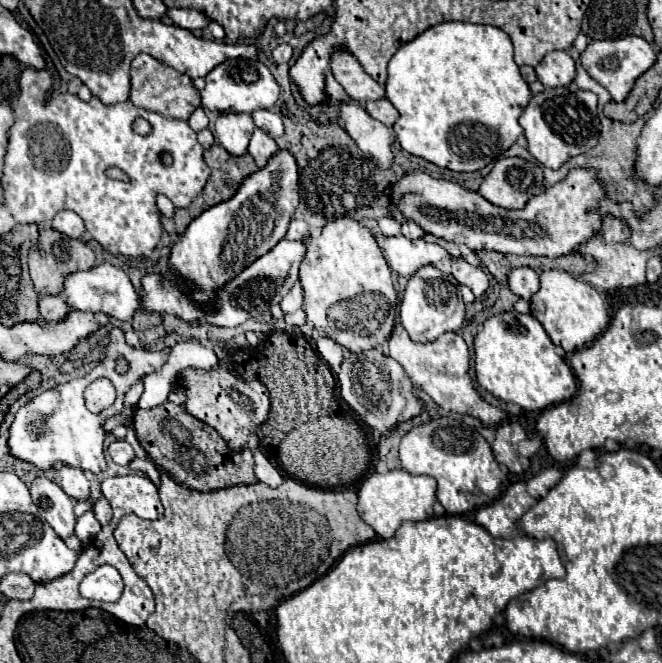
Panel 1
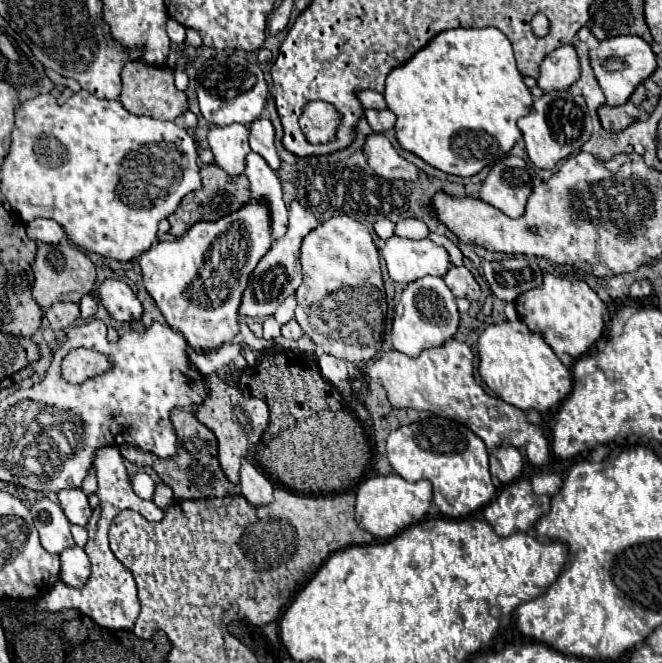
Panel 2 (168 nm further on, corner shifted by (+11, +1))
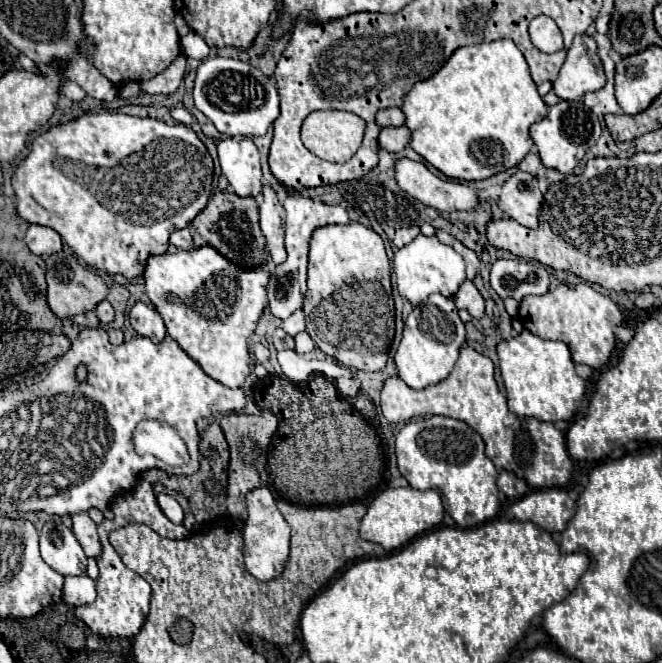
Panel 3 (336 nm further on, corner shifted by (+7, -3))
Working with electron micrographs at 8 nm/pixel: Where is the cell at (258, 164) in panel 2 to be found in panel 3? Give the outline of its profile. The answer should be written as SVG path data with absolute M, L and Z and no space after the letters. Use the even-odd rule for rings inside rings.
M263 185L263 201L259 205L259 215L261 215L261 231L267 239L267 249L273 257L275 263L283 263L287 253L285 253L285 245L283 245L283 237L285 237L285 209L275 193L275 189L271 185Z

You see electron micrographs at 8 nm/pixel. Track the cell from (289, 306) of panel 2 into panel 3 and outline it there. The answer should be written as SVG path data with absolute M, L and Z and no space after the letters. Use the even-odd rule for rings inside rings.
M299 309L299 311L295 311L289 319L285 319L283 321L283 329L289 333L289 335L297 335L299 331L303 331L305 329L305 321L303 321L303 311Z

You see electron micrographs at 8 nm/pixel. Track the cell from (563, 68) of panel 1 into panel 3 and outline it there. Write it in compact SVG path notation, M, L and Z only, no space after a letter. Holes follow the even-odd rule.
M577 35L569 47L569 55L553 83L553 91L559 99L581 99L589 91L597 91L605 85L603 67L595 55L595 41L589 35Z

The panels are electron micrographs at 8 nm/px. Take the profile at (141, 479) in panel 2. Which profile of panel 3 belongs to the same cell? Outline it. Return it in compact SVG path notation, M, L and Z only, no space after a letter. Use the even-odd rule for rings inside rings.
M155 493L157 497L157 505L161 507L161 511L173 521L173 523L183 523L183 509L179 507L179 503L167 495L167 493Z

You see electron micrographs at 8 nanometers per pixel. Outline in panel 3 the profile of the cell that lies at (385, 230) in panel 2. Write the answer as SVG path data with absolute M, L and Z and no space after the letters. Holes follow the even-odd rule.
M417 225L405 227L405 229L397 229L397 231L395 231L395 237L393 237L393 245L395 245L395 247L405 247L405 245L411 243L417 235L419 235L419 227L417 227Z

